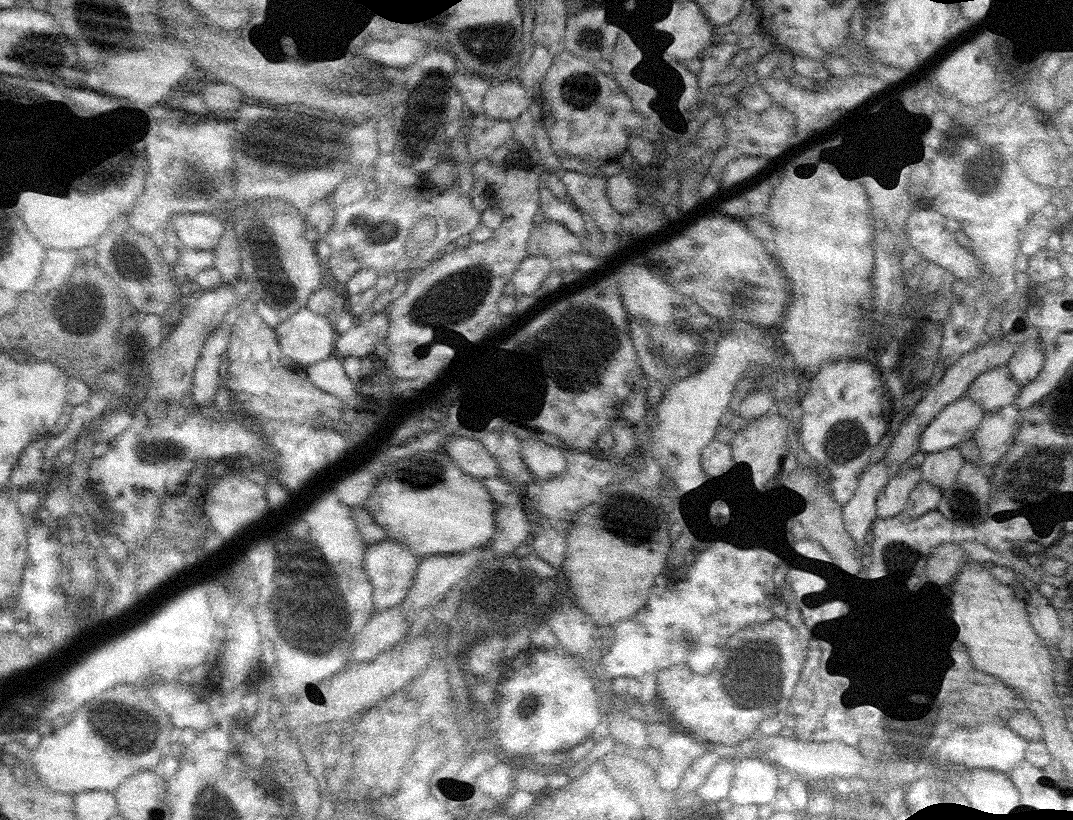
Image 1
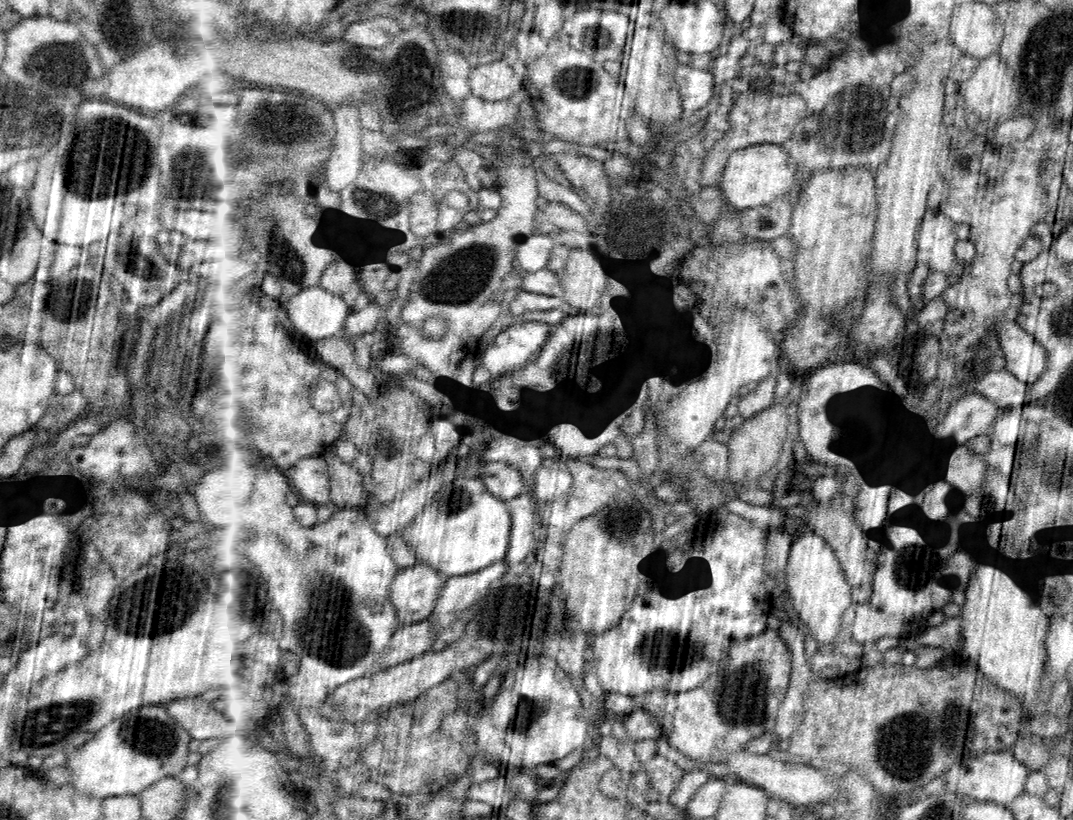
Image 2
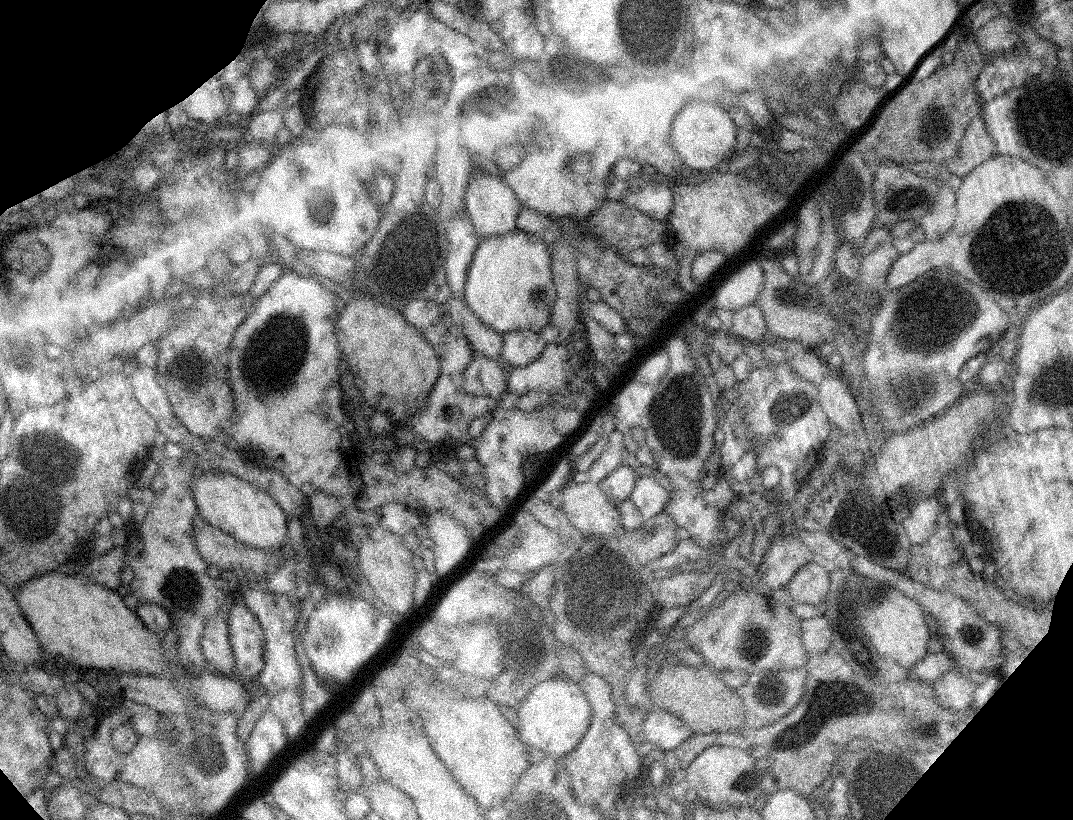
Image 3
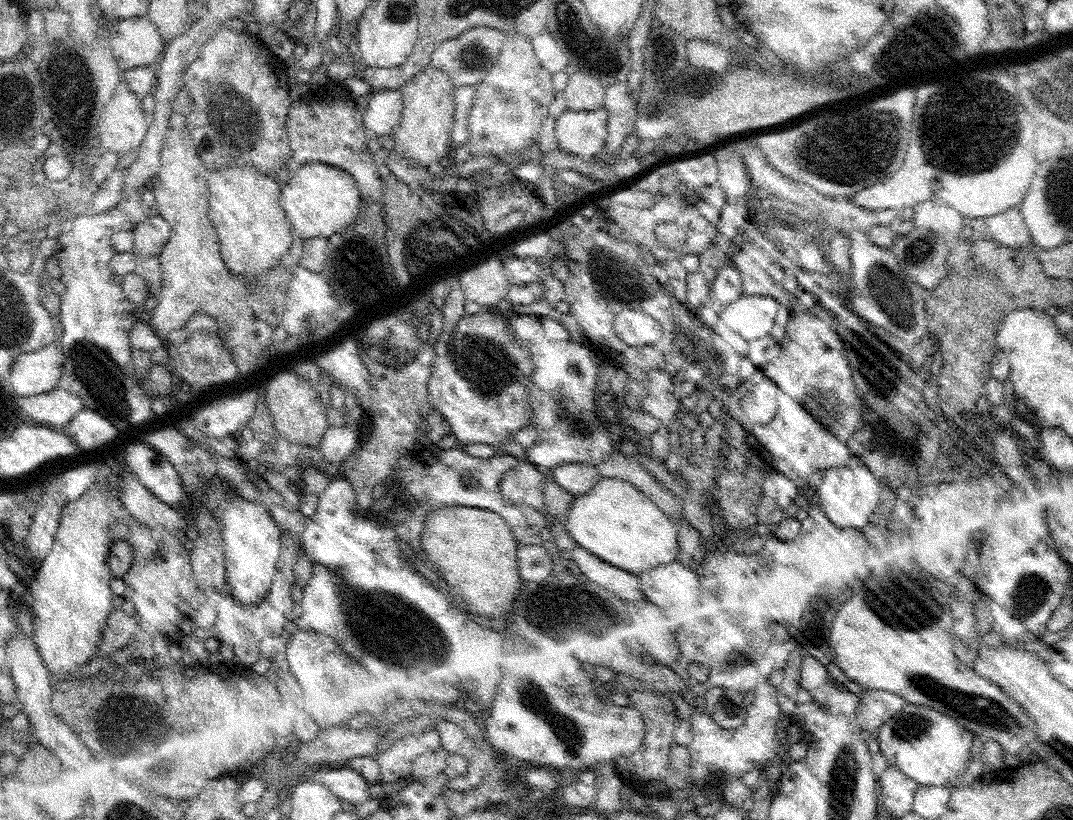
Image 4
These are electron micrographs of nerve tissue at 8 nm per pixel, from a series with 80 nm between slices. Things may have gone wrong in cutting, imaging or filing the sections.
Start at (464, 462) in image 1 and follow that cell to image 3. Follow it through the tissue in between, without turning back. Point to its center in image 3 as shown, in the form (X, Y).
(520, 347)

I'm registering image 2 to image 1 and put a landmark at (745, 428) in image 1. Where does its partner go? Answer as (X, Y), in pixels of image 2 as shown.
(741, 428)

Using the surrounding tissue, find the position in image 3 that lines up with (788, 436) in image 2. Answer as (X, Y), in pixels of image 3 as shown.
(371, 589)

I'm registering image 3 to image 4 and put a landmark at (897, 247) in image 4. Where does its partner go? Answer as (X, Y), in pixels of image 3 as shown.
(888, 215)

